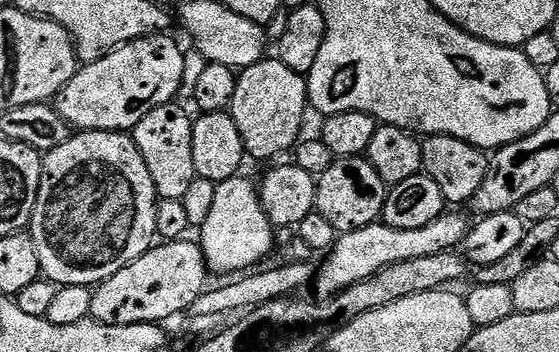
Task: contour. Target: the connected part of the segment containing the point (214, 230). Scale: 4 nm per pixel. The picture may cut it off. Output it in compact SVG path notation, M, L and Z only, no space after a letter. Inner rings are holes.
M240 175L218 182L215 190L217 195L213 198L213 207L198 230L203 258L212 270L220 269L223 273L231 273L227 275L254 270L258 261L263 261L270 255L276 233L263 209L256 182L251 182L246 175Z

